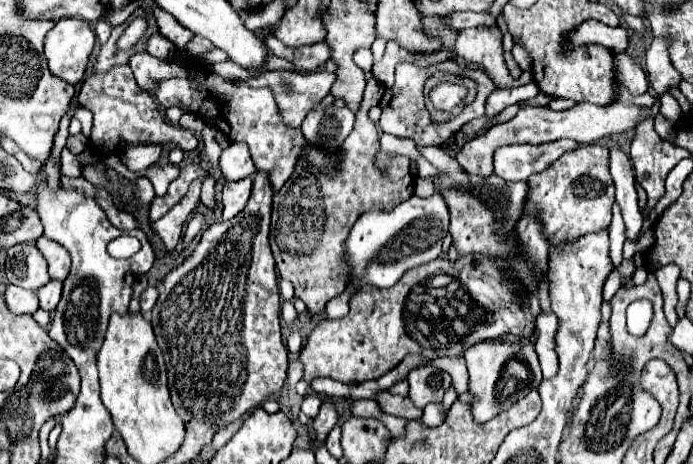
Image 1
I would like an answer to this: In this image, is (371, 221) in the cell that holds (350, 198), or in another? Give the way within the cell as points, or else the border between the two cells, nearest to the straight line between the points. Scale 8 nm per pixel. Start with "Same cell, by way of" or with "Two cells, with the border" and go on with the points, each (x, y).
Two cells, with the border (347, 287), (344, 275), (346, 271), (343, 263), (344, 244), (356, 220), (363, 213), (369, 212), (374, 208), (391, 210), (403, 204), (414, 195)

